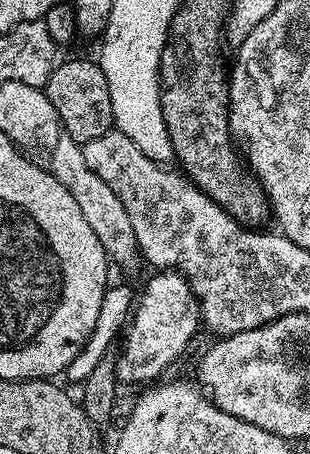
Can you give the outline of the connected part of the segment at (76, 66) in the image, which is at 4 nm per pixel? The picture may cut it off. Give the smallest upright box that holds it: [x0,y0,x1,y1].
[44,58,114,144]

